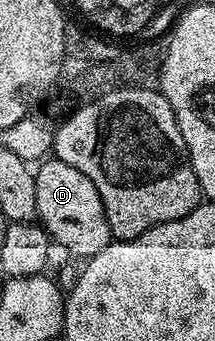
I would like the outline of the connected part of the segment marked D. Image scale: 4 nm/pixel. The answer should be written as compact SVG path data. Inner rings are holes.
M47 158L37 165L34 172L36 186L37 219L40 221L51 241L74 256L89 258L100 254L104 246L112 243L108 218L104 214L104 202L92 186L90 179L76 166Z

